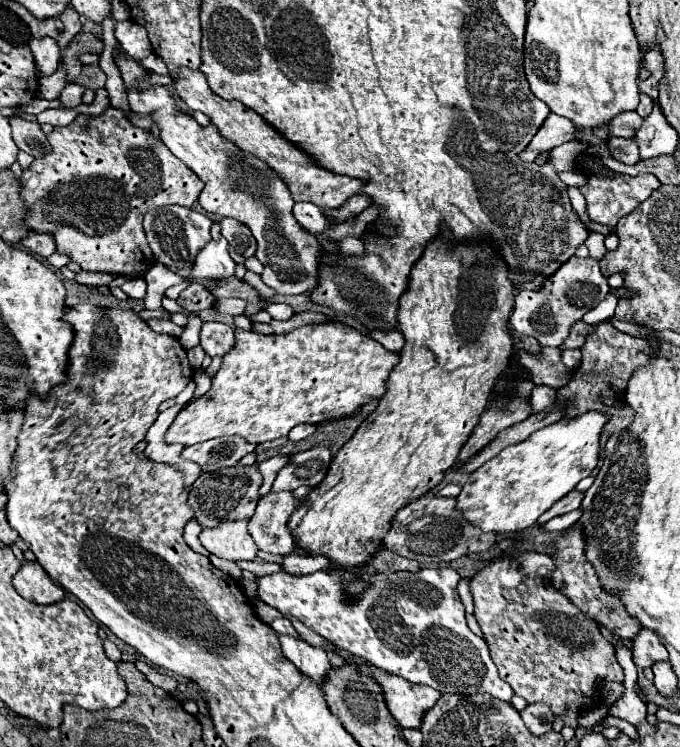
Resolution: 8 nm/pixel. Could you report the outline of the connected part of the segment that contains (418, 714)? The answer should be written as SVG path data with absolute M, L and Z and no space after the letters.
M360 666L360 668L364 674L372 674L374 680L382 686L388 710L398 720L398 724L402 728L420 730L424 714L436 704L440 692L422 684L400 680L400 676L392 676L374 666Z

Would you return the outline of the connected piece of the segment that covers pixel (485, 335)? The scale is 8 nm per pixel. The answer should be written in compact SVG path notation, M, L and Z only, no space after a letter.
M444 232L438 240L432 240L426 246L422 258L412 268L408 290L400 298L398 322L400 322L400 330L402 330L404 340L406 340L404 350L400 354L400 362L398 362L398 366L394 368L394 372L390 374L390 378L386 382L386 394L382 396L378 408L360 424L360 428L354 432L354 436L338 450L338 454L334 456L334 460L328 468L326 478L318 486L314 486L308 492L308 496L304 496L304 502L296 508L296 512L292 512L292 516L288 520L288 530L292 532L292 538L296 540L296 548L304 550L308 556L326 556L330 560L328 568L332 568L332 570L342 570L342 568L344 570L360 570L380 550L380 544L382 544L384 536L388 534L396 512L404 504L410 504L414 500L422 498L424 494L428 494L432 488L436 488L442 482L444 474L456 464L460 448L466 444L468 436L472 434L474 426L480 420L480 414L484 412L484 408L490 402L488 398L492 394L496 378L504 372L504 368L508 366L508 360L512 356L512 336L508 332L508 316L512 312L512 300L514 300L514 286L508 280L508 268L490 244L486 244L486 242L482 242L482 244L460 244L460 246L452 248L450 242L448 242L448 232Z

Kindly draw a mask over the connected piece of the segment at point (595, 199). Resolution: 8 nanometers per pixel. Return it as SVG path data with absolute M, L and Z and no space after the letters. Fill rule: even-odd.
M586 170L588 174L588 182L580 188L580 192L584 194L586 202L588 202L588 216L598 222L608 226L610 230L616 226L616 222L626 216L628 212L632 212L640 202L644 202L656 188L660 188L660 182L652 176L652 174L640 174L636 178L632 176L624 176L624 174L616 174L614 178L606 178L606 176L594 176Z

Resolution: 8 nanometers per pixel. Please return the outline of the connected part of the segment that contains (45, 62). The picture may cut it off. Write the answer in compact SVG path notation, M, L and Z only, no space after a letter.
M48 36L44 40L30 40L30 52L34 56L40 78L56 72L60 62L60 48L56 48L56 42L48 40Z

